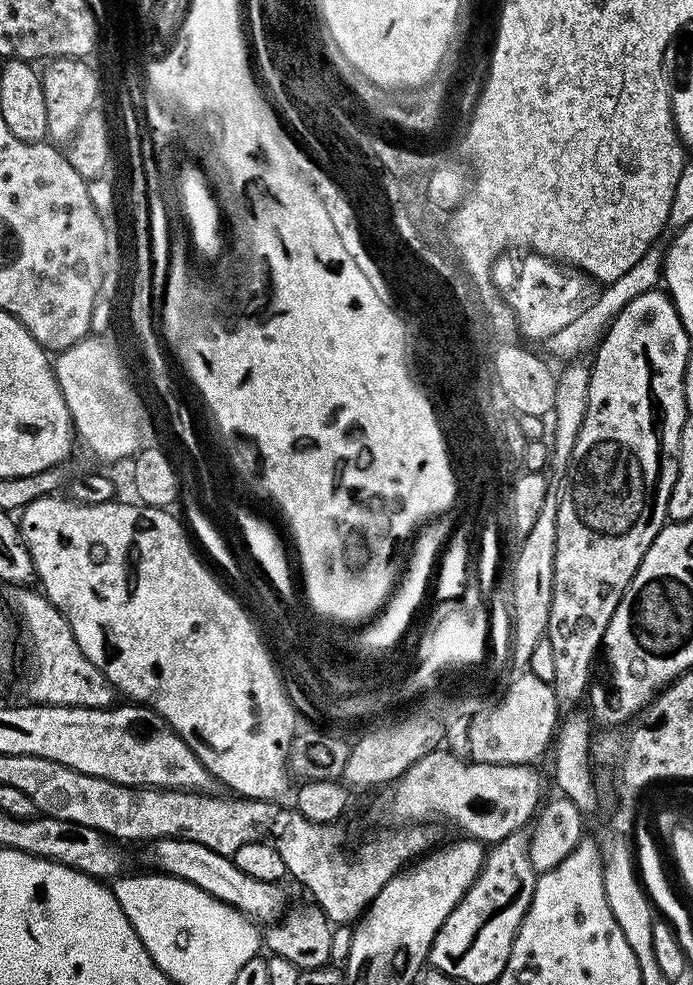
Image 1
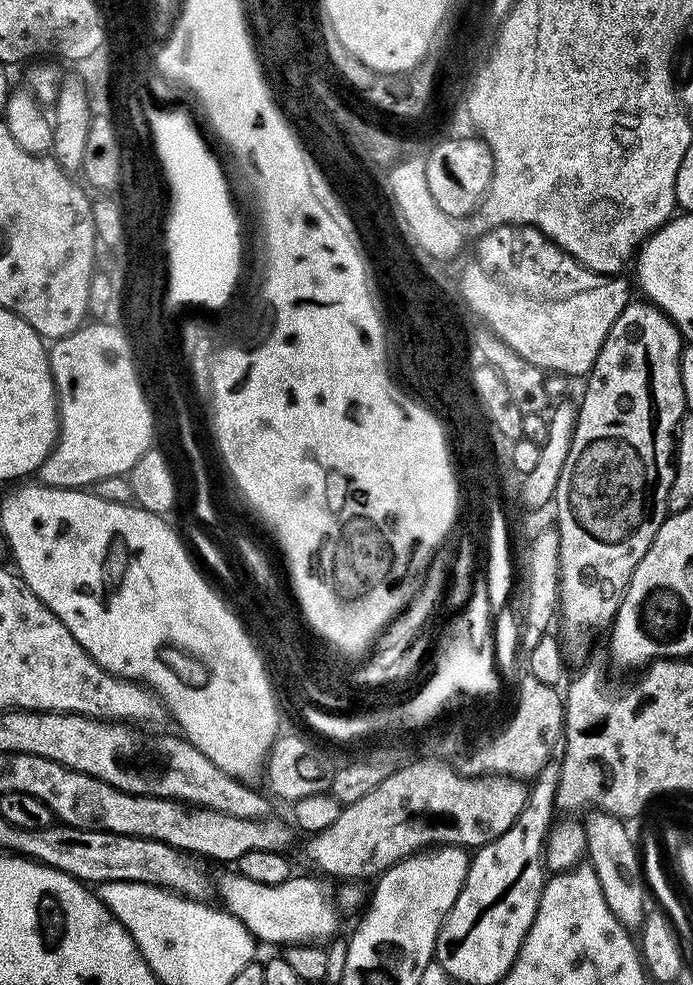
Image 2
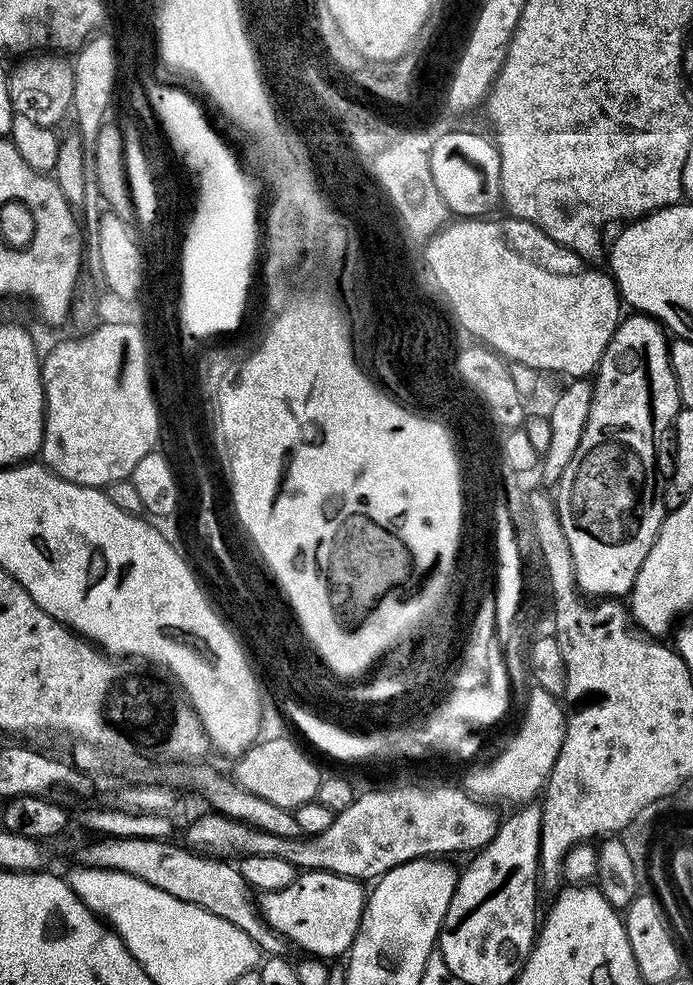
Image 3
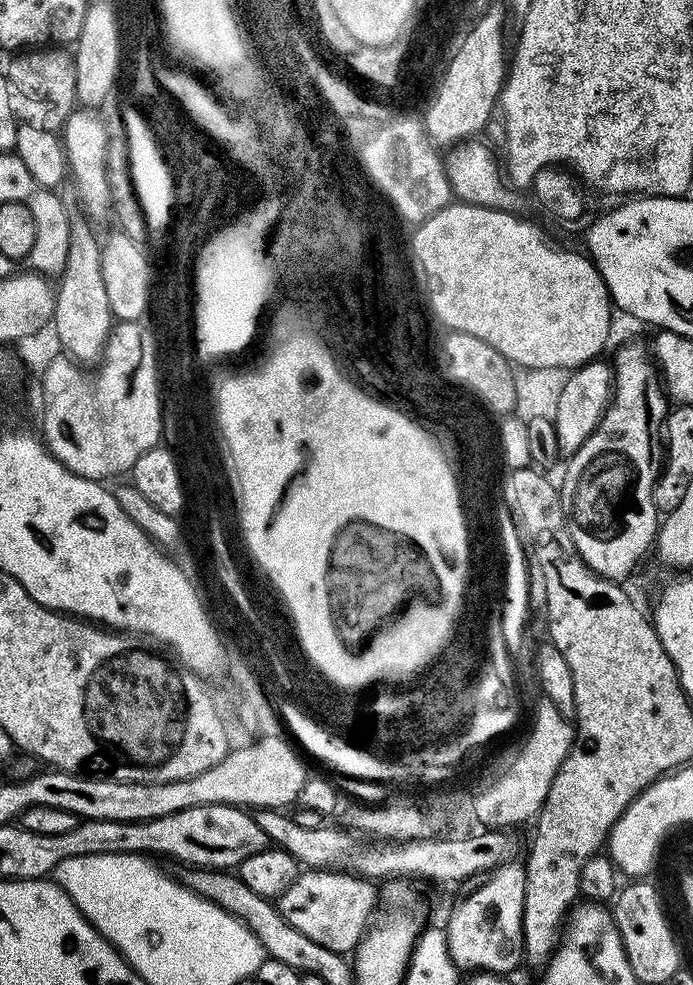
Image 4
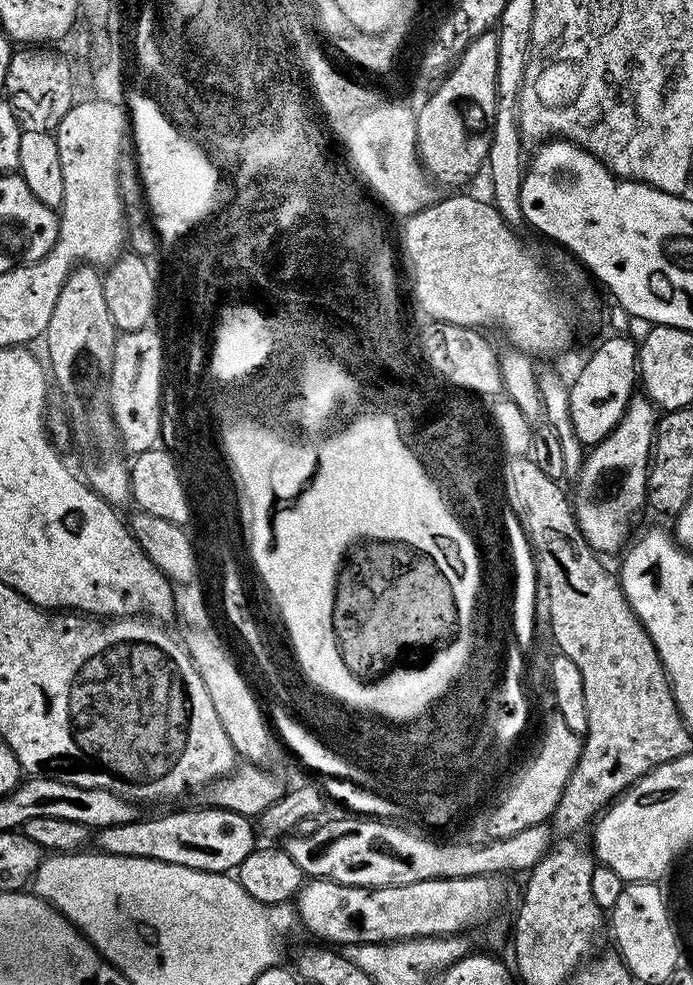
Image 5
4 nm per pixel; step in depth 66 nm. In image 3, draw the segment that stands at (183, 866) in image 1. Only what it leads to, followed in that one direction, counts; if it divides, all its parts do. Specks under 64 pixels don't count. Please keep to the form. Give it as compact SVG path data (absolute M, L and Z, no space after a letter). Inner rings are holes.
M301 871L282 890L263 893L258 903L264 921L285 941L297 944L312 958L340 958L351 948L364 913L366 888L359 880L333 872Z

